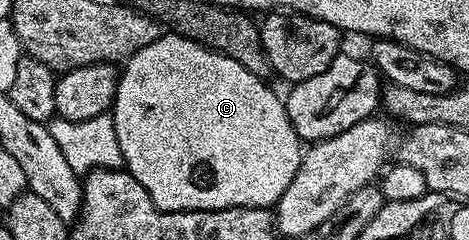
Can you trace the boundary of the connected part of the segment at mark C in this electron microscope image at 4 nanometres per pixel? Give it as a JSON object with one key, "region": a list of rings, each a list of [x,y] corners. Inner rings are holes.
{"region":[[[162,34],[151,46],[143,46],[128,60],[124,61],[117,82],[117,96],[113,100],[111,115],[115,126],[115,138],[119,138],[119,150],[125,159],[124,167],[147,190],[151,202],[163,212],[202,212],[203,210],[223,210],[224,208],[268,208],[272,209],[277,200],[291,186],[291,178],[301,165],[303,142],[295,134],[291,122],[287,118],[285,101],[276,96],[265,85],[262,77],[251,74],[235,58],[227,58],[222,52],[214,52],[212,48],[204,48],[186,36]]]}

